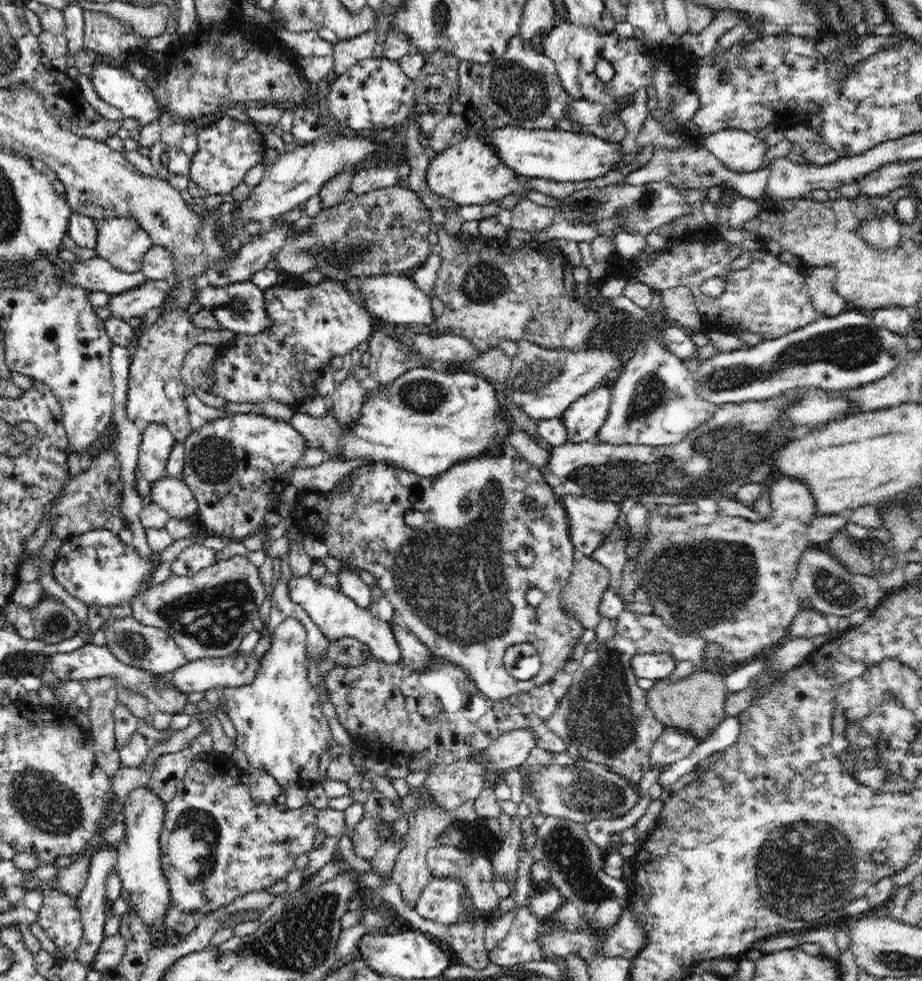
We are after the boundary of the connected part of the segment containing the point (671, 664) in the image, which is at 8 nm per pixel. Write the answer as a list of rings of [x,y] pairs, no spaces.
[[[671,653],[636,654],[632,656],[632,669],[634,675],[639,678],[660,681],[668,679],[678,662]]]

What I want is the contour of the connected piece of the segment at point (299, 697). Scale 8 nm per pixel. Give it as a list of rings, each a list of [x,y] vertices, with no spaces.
[[[285,618],[273,632],[271,647],[260,660],[258,675],[252,685],[242,687],[222,688],[221,695],[228,705],[228,717],[234,723],[237,738],[237,748],[248,757],[249,766],[266,771],[278,781],[282,789],[287,789],[288,783],[298,783],[306,786],[317,782],[320,755],[327,745],[334,744],[329,723],[322,713],[318,691],[307,680],[306,628],[298,618]]]

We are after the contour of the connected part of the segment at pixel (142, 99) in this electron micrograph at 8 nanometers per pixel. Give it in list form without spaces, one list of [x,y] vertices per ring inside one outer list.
[[[109,61],[94,63],[92,67],[92,78],[90,79],[98,97],[104,99],[106,103],[119,108],[126,118],[133,118],[139,122],[139,126],[148,126],[156,122],[162,116],[160,106],[156,104],[152,89],[146,82],[136,79],[124,65],[113,64]]]

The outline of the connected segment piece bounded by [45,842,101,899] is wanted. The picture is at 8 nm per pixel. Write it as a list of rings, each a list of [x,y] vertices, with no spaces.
[[[101,842],[92,846],[90,854],[86,854],[81,860],[71,862],[67,867],[59,867],[57,875],[46,884],[51,888],[71,896],[75,899],[80,891],[84,888],[86,880],[88,880],[88,870],[90,870],[90,860],[92,860],[92,852],[100,846]]]

